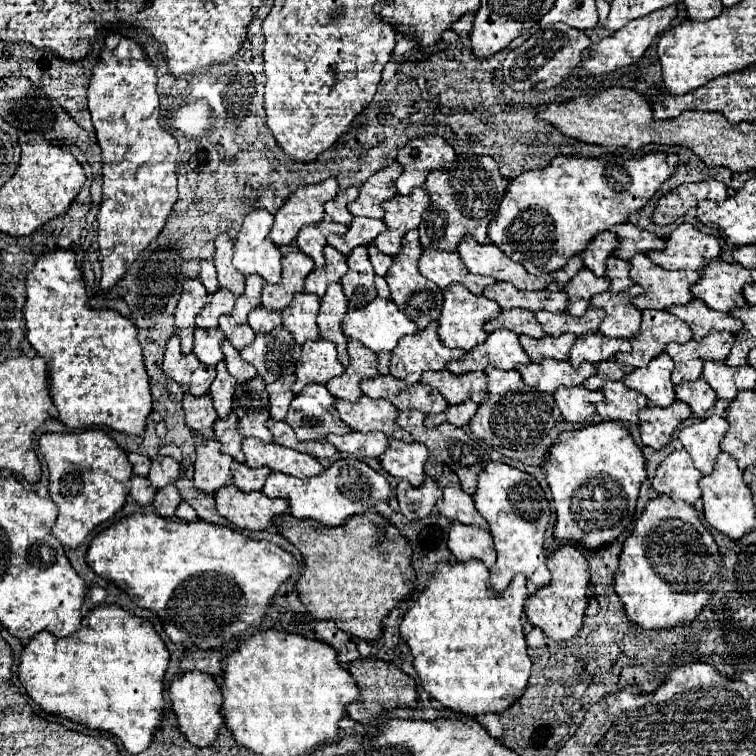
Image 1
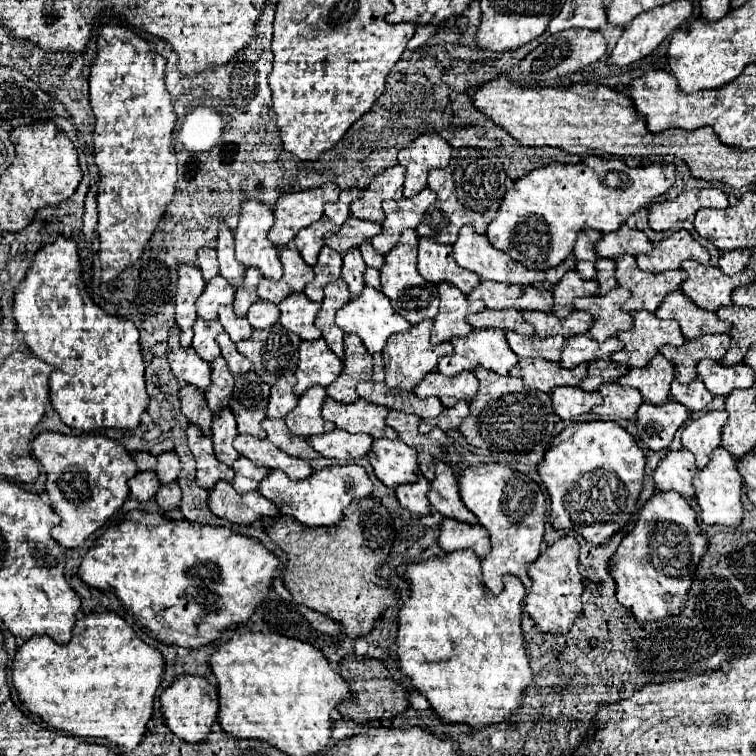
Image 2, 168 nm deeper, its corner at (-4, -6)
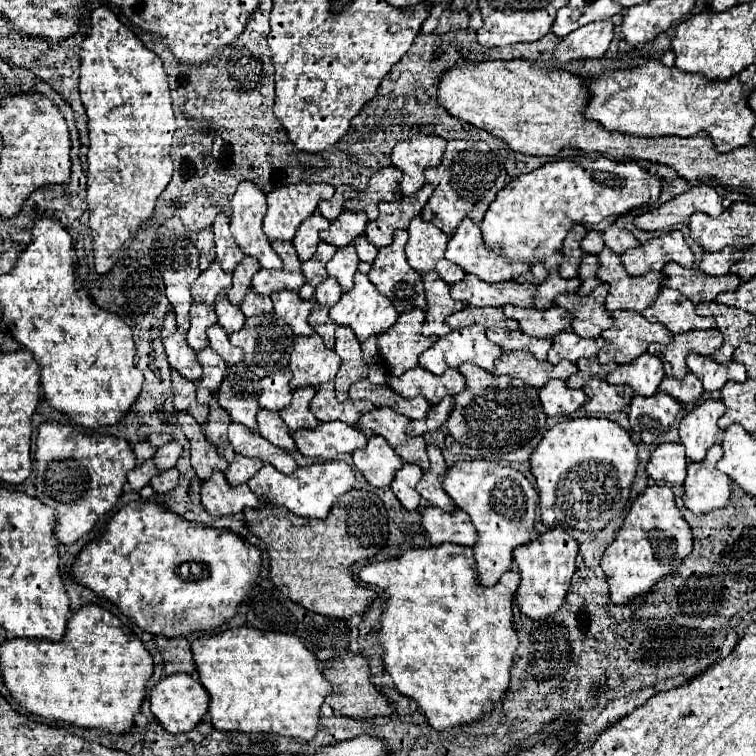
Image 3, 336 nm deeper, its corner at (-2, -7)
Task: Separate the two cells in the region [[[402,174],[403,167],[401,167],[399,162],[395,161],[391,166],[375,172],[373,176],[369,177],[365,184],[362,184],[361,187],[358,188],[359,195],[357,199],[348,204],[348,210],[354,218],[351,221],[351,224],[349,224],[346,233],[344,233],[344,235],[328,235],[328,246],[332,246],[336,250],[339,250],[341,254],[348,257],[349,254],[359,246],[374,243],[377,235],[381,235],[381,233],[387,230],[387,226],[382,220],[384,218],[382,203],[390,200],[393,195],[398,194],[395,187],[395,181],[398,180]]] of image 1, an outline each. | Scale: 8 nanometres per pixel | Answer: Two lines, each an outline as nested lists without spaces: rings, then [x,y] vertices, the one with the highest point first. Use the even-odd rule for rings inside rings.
[[[395,161],[391,166],[375,172],[373,176],[362,184],[357,199],[348,204],[351,215],[383,219],[384,210],[382,203],[397,195],[395,181],[403,174],[403,167]]]
[[[356,216],[344,235],[328,235],[328,246],[332,246],[348,257],[359,246],[374,243],[377,235],[381,235],[385,230],[387,226],[382,219]]]

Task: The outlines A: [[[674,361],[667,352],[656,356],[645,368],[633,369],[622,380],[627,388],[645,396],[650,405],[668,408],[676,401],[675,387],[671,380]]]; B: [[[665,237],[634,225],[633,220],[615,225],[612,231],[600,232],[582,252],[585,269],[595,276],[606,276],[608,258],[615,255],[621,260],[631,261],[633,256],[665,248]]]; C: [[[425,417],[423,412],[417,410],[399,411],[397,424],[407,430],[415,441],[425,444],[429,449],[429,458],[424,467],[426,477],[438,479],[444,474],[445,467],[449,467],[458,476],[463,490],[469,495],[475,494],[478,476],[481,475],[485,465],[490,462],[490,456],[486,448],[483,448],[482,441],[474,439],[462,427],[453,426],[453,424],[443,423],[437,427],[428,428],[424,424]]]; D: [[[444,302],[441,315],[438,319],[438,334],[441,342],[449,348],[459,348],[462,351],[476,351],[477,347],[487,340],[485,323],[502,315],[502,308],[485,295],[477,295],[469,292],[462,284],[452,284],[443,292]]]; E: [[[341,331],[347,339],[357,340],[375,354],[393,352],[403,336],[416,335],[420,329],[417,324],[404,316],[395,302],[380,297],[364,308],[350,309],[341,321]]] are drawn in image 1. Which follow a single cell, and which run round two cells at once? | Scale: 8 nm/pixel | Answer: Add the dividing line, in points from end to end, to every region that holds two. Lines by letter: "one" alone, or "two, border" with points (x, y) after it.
A: one
B: two, border (613, 229), (620, 241), (620, 245), (614, 251), (614, 254)
C: one
D: one
E: one

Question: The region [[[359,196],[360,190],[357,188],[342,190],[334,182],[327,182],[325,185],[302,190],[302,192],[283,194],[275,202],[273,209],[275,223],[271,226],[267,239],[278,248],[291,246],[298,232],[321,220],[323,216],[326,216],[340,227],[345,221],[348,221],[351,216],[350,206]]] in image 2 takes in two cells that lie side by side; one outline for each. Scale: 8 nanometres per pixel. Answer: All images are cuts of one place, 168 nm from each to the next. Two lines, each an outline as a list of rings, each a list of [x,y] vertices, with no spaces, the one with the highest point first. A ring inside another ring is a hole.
[[[327,182],[317,188],[279,196],[273,209],[275,223],[267,239],[278,248],[291,246],[297,233],[321,220],[324,206],[337,202],[341,192],[337,184]]]
[[[348,188],[339,193],[337,202],[328,203],[324,206],[324,216],[333,221],[339,227],[351,216],[350,206],[360,196],[360,190],[357,188]]]

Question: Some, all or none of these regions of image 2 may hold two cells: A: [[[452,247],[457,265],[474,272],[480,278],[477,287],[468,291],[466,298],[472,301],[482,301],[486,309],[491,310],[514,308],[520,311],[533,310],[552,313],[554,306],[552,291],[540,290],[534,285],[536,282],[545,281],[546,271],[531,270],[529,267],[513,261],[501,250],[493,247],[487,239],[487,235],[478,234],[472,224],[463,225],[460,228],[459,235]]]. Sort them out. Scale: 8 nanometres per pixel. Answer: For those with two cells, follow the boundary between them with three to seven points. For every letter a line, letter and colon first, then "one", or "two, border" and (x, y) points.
A: two, border (480, 280), (489, 279), (508, 284), (533, 285)

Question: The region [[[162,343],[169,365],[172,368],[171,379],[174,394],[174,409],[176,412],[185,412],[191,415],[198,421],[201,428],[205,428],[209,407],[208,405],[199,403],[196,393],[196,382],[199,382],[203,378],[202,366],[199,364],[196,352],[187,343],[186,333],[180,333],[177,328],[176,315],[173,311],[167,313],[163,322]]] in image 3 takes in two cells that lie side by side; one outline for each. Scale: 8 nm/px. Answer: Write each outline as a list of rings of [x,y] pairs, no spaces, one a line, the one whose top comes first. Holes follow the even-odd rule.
[[[173,311],[167,313],[163,322],[162,343],[172,370],[179,372],[191,382],[199,382],[203,378],[197,354],[189,347],[186,333],[180,333],[177,328],[176,315]]]
[[[171,370],[171,379],[176,412],[185,412],[191,415],[198,421],[201,428],[205,428],[209,407],[208,405],[202,405],[197,400],[196,382],[188,381],[175,370]]]

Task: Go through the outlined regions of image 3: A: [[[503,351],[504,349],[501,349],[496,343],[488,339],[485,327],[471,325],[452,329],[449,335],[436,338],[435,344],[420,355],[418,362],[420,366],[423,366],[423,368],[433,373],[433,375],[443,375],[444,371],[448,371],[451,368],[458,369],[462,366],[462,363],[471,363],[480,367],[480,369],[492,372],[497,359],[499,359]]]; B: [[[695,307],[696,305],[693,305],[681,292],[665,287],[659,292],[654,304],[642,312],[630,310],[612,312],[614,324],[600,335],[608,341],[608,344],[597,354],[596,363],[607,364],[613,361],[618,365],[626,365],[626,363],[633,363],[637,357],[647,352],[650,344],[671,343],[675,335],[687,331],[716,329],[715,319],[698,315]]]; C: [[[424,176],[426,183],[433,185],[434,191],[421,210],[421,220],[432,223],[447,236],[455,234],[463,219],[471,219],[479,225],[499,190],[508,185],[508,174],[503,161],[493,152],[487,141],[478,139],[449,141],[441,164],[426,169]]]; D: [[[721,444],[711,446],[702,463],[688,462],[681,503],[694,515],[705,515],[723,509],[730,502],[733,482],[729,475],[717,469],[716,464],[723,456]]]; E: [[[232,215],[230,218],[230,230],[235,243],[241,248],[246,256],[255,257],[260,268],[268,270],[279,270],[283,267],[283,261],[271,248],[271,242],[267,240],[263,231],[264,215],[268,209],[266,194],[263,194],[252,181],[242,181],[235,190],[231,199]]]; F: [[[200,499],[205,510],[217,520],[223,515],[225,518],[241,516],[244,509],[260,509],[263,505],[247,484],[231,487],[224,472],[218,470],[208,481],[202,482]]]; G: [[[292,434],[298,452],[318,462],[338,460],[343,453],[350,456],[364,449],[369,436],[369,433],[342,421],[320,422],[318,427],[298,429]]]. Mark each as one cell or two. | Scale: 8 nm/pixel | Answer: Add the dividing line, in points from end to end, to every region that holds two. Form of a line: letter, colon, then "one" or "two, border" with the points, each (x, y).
A: one
B: two, border (642, 312), (647, 319), (660, 322), (673, 336)
C: one
D: one
E: one
F: one
G: one

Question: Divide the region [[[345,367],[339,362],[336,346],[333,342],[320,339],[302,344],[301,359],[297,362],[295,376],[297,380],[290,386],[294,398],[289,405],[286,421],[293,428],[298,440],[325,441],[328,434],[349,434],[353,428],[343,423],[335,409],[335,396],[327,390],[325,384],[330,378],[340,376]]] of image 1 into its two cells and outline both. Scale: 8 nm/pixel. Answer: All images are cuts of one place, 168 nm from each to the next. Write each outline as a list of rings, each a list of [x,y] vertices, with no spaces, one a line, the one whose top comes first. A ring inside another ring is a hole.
[[[320,339],[302,344],[301,359],[297,362],[297,380],[290,386],[294,395],[310,384],[327,384],[330,378],[340,376],[345,367],[339,362],[333,342]]]
[[[310,384],[294,395],[286,421],[298,440],[325,441],[328,434],[349,434],[353,428],[343,423],[335,409],[335,396],[325,385]]]

